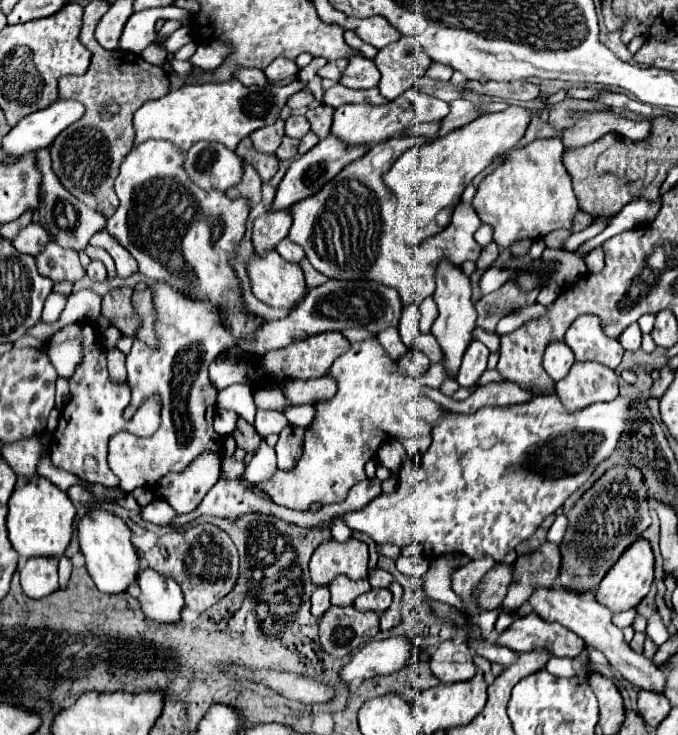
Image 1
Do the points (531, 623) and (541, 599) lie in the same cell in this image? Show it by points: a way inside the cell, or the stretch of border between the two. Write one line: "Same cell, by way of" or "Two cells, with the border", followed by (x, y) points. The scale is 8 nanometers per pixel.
Two cells, with the border (530, 610), (533, 613), (539, 614), (548, 622), (562, 624), (568, 630), (575, 632), (579, 639), (583, 641)

